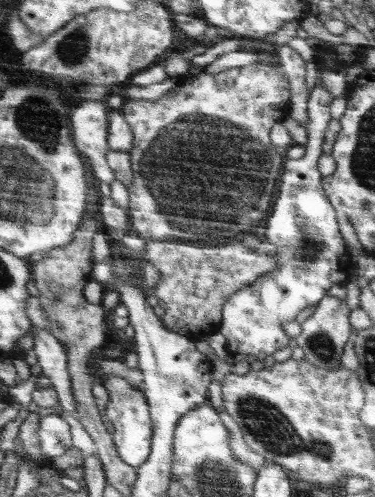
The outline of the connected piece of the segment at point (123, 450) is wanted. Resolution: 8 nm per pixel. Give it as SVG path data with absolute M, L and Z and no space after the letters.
M114 374L104 375L102 384L109 394L105 415L115 429L115 445L123 461L137 469L150 457L153 447L154 428L150 418L150 405L147 402L143 389L131 386L123 377Z

